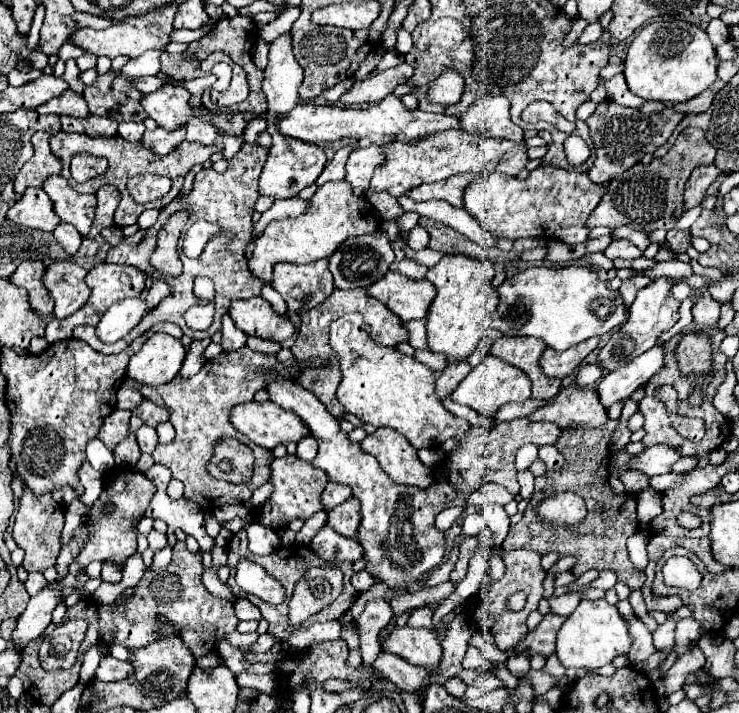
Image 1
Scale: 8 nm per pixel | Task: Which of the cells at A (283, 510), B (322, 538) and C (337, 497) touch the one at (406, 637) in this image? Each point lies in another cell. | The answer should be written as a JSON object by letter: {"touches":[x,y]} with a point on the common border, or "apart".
{"A":"apart","B":"apart","C":"apart"}

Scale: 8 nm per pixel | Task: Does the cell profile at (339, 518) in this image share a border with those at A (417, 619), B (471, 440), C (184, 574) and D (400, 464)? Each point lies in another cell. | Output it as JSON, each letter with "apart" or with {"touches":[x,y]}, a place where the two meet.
{"A":"apart","B":{"touches":[359,513]},"C":"apart","D":"apart"}

